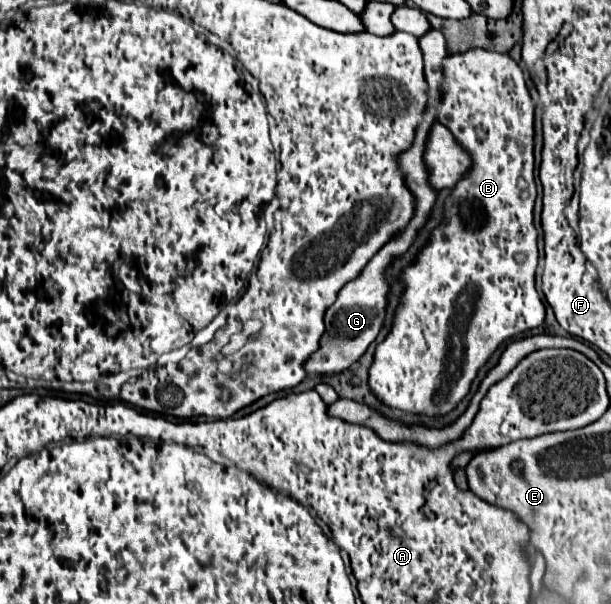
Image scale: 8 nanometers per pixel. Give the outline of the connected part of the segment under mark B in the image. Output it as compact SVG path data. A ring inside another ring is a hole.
M481 48L469 50L465 54L453 54L449 58L445 58L445 80L443 80L443 102L441 102L441 110L439 110L439 122L443 126L447 126L453 136L457 138L457 142L471 154L473 166L471 170L465 174L465 178L453 188L451 198L447 198L445 202L445 222L433 230L431 242L421 250L417 262L403 270L401 278L405 282L405 292L401 296L401 304L395 312L395 322L393 328L389 332L389 336L377 344L375 350L375 360L373 366L369 370L369 386L375 392L375 396L385 402L391 408L403 410L403 412L411 412L411 414L447 414L449 410L453 410L457 406L457 402L469 392L469 386L473 382L473 378L477 376L479 368L487 362L487 358L497 350L497 346L525 330L537 328L543 324L545 320L545 306L535 290L535 270L537 270L537 230L533 226L533 204L535 204L535 178L533 178L533 140L535 140L535 126L533 126L533 110L535 110L535 102L527 90L525 78L523 78L523 70L517 66L517 62L509 56L509 54L499 54L499 52L487 52Z

